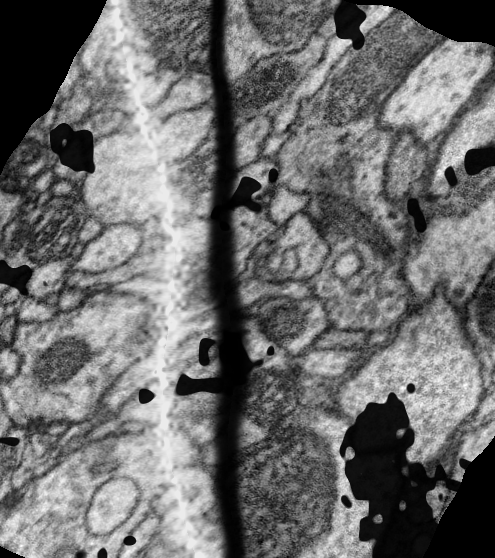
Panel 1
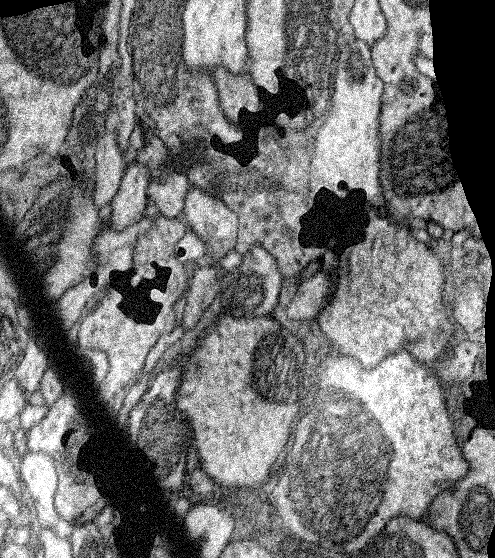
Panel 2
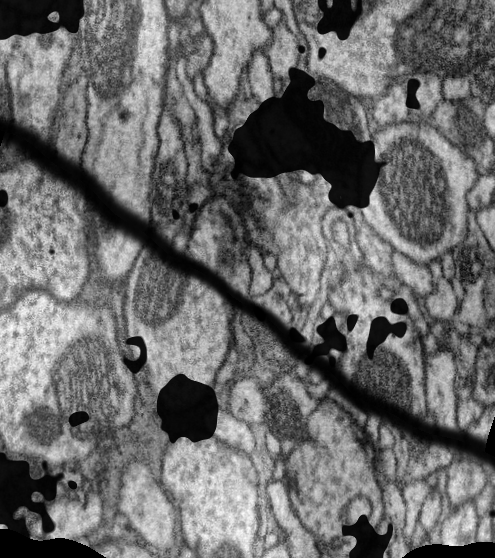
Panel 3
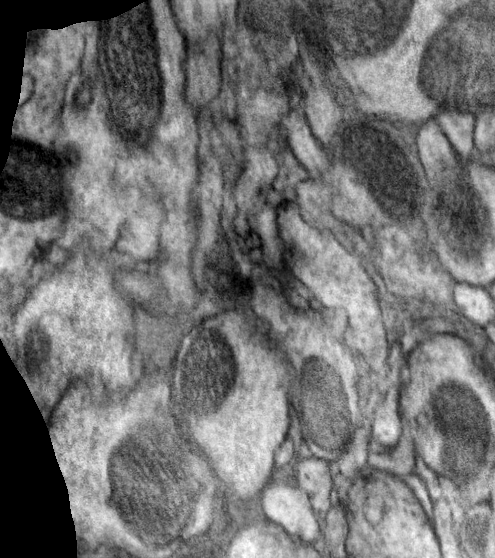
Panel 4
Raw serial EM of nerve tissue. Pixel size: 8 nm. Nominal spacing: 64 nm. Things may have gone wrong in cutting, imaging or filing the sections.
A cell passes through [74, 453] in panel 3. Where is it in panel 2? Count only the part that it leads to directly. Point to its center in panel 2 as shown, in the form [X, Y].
[374, 445]

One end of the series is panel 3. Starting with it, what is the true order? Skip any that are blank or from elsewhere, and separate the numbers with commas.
3, 4, 2, 1

